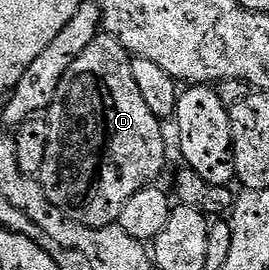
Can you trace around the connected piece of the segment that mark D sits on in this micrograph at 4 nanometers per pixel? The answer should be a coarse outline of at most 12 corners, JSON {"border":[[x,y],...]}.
{"border":[[106,32],[45,111],[37,181],[116,225],[163,158],[160,119]]}

